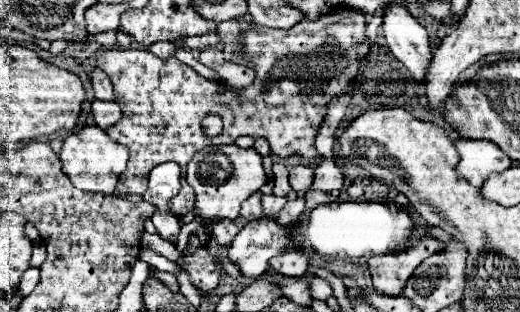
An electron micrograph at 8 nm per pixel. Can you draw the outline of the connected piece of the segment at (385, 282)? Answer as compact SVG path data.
M422 237L416 245L392 253L378 255L368 261L368 269L372 275L374 289L382 295L400 295L412 271L430 255L438 253L444 245L434 237Z

